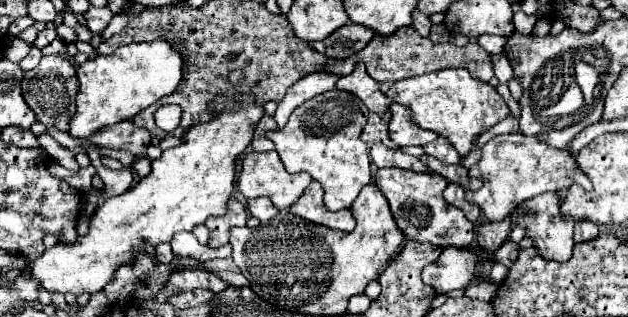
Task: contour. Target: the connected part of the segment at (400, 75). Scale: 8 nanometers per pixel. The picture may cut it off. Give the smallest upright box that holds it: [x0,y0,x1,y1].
[357,27,493,83]

